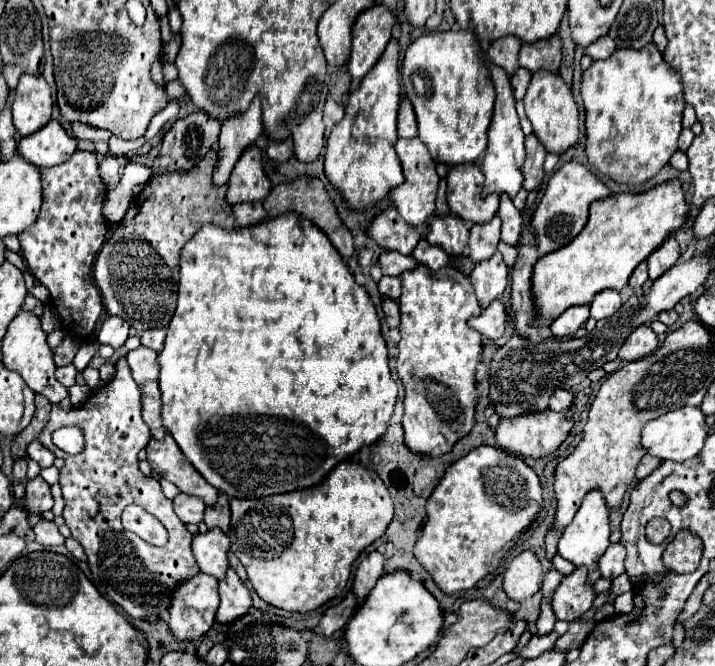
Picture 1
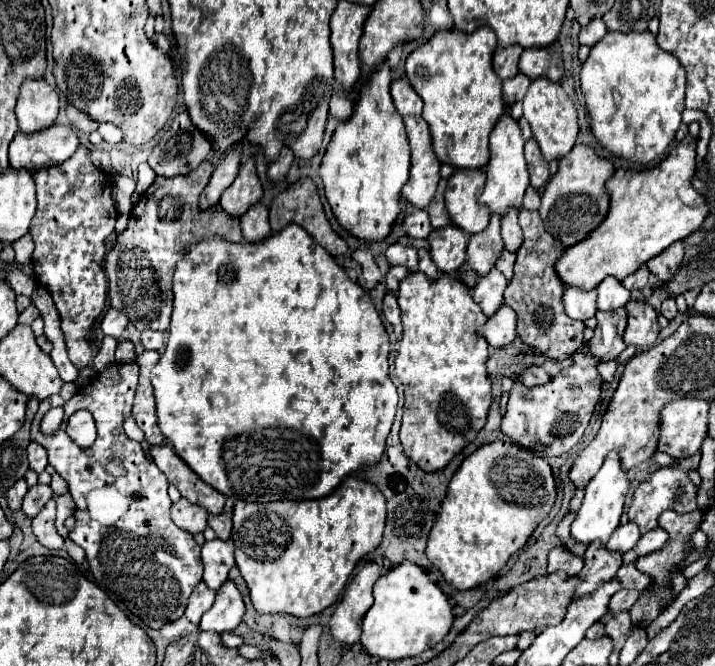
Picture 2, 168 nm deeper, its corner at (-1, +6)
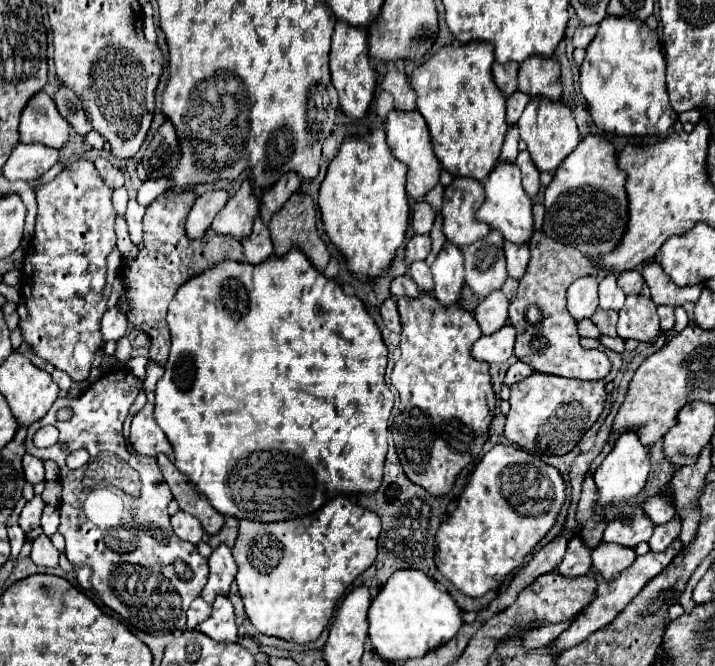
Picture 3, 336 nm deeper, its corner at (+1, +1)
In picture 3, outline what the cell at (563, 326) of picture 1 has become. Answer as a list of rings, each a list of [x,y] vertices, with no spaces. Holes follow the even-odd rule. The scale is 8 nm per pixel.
[[[582,276],[568,288],[568,312],[576,318],[590,318],[598,308],[600,276]]]

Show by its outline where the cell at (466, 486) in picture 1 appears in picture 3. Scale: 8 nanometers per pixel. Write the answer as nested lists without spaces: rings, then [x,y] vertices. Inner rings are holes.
[[[512,444],[494,446],[472,472],[462,496],[458,498],[458,508],[444,524],[440,524],[440,532],[436,534],[438,570],[466,596],[478,598],[490,590],[498,590],[504,578],[516,568],[520,568],[524,558],[548,534],[564,502],[566,502],[566,484],[558,468],[542,462],[540,458]]]

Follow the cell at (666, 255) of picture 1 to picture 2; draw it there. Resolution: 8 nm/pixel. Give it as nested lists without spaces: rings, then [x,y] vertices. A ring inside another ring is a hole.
[[[676,241],[668,249],[664,249],[660,255],[650,259],[646,265],[650,273],[654,273],[660,281],[668,281],[680,269],[682,261],[684,261],[684,243]]]

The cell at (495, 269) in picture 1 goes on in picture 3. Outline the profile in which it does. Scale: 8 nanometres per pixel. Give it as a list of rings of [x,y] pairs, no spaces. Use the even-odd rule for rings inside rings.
[[[496,290],[492,292],[492,296],[484,298],[476,312],[474,312],[482,334],[492,334],[496,330],[500,330],[502,326],[508,324],[508,298]]]

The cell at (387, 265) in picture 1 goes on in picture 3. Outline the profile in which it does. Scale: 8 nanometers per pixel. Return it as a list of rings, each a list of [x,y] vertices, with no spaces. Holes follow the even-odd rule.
[[[422,234],[422,236],[414,236],[408,246],[406,246],[406,262],[412,264],[416,260],[426,260],[428,252],[432,248],[432,240],[430,240],[430,234]]]

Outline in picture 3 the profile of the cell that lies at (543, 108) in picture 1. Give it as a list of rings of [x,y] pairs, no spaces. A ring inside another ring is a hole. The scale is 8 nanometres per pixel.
[[[532,98],[528,102],[528,108],[524,108],[524,112],[518,120],[518,130],[520,130],[520,138],[526,142],[526,150],[532,158],[534,166],[540,172],[554,172],[560,166],[560,162],[580,144],[580,132],[576,128],[574,116],[560,102]]]

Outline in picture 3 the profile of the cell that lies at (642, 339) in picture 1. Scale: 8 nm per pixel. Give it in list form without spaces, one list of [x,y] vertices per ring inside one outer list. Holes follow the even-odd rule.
[[[642,294],[628,296],[624,308],[620,310],[616,332],[624,340],[634,338],[638,342],[654,342],[660,334],[656,304]]]

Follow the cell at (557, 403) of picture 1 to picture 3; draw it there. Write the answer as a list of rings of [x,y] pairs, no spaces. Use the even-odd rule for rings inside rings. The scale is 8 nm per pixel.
[[[516,362],[516,364],[512,364],[510,368],[508,368],[508,372],[506,372],[506,378],[504,378],[504,384],[506,386],[512,386],[514,382],[520,382],[520,380],[524,380],[528,374],[532,374],[534,370],[532,368],[528,368],[528,364],[524,364],[524,362]]]

